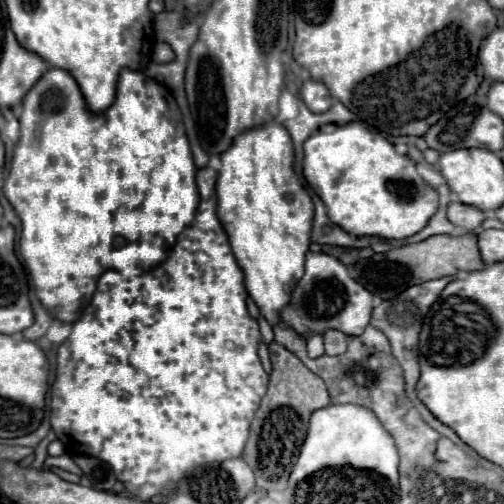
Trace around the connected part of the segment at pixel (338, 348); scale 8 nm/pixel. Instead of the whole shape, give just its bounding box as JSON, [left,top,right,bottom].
[324,329,348,355]

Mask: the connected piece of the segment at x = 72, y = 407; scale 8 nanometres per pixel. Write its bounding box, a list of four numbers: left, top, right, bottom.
[50,167,268,501]

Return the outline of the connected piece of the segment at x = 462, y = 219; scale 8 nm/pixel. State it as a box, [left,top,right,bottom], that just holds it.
[446,201,486,229]

